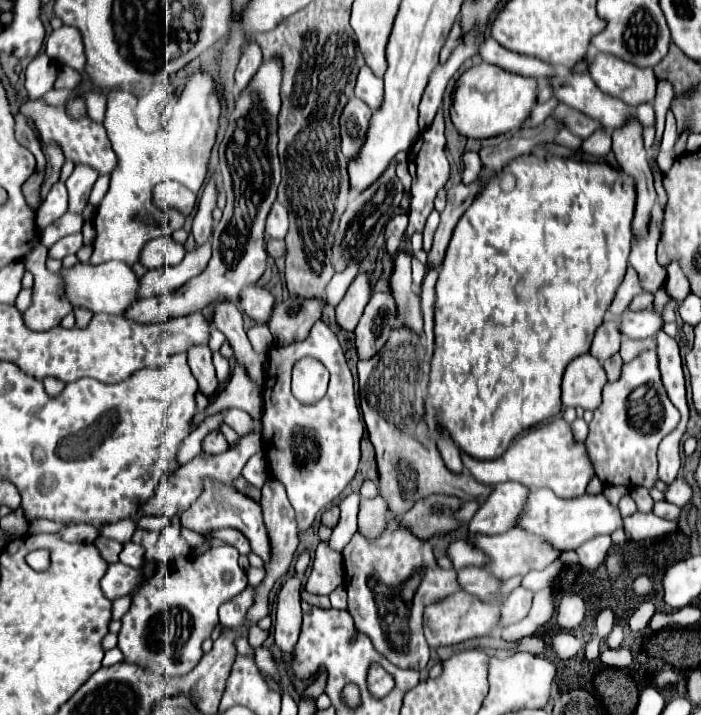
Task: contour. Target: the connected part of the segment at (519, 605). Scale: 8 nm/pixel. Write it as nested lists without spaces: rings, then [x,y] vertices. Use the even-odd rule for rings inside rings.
[[[516,587],[502,605],[502,625],[510,625],[524,619],[532,607],[532,597],[534,593],[530,589]]]

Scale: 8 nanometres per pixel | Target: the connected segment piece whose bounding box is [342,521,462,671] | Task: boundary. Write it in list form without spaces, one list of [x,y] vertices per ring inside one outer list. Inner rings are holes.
[[[390,521],[388,529],[382,533],[380,539],[368,541],[360,533],[346,545],[342,551],[344,557],[344,571],[346,571],[346,591],[348,591],[348,613],[354,617],[356,631],[368,635],[374,647],[384,653],[396,667],[400,669],[414,669],[422,671],[430,659],[430,647],[424,639],[424,609],[430,603],[438,603],[438,599],[446,599],[456,591],[462,591],[456,581],[456,571],[444,571],[436,565],[432,545],[426,541],[416,539],[410,531],[400,529],[398,521]]]

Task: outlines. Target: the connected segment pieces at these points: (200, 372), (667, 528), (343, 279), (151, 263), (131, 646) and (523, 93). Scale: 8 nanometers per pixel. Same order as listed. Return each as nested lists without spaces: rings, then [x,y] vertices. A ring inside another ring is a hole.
[[[194,345],[188,349],[188,365],[200,385],[200,391],[206,397],[212,397],[218,391],[218,379],[212,365],[212,351],[208,345]]]
[[[634,513],[632,517],[624,519],[624,531],[632,541],[656,539],[656,537],[662,537],[676,529],[678,529],[676,523],[664,521],[664,519],[656,517],[654,513]]]
[[[350,265],[350,267],[346,267],[342,273],[336,273],[336,275],[332,277],[332,281],[328,283],[328,289],[326,289],[326,303],[328,303],[330,307],[336,307],[336,305],[340,303],[340,299],[342,299],[344,293],[346,293],[346,289],[348,289],[350,283],[354,281],[356,273],[358,273],[358,265]]]
[[[160,237],[160,239],[152,239],[150,243],[146,243],[140,263],[148,269],[152,267],[164,267],[164,265],[174,265],[180,263],[186,255],[184,245],[176,243],[174,239],[168,237]]]
[[[220,545],[188,561],[188,565],[166,565],[146,581],[122,617],[118,649],[124,653],[124,661],[160,675],[184,675],[192,671],[202,657],[202,641],[206,641],[218,625],[218,607],[240,595],[248,585],[238,557],[236,547]],[[226,573],[232,577],[230,581],[224,581]]]
[[[492,63],[474,65],[456,83],[454,103],[450,109],[452,123],[460,135],[472,139],[488,139],[520,129],[538,101],[536,91],[538,91],[538,81],[534,77],[510,73]]]

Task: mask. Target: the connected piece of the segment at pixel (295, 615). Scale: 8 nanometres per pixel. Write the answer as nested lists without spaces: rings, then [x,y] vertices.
[[[290,577],[278,593],[278,609],[274,621],[274,639],[276,645],[292,655],[298,643],[302,627],[302,611],[300,611],[300,579]]]

